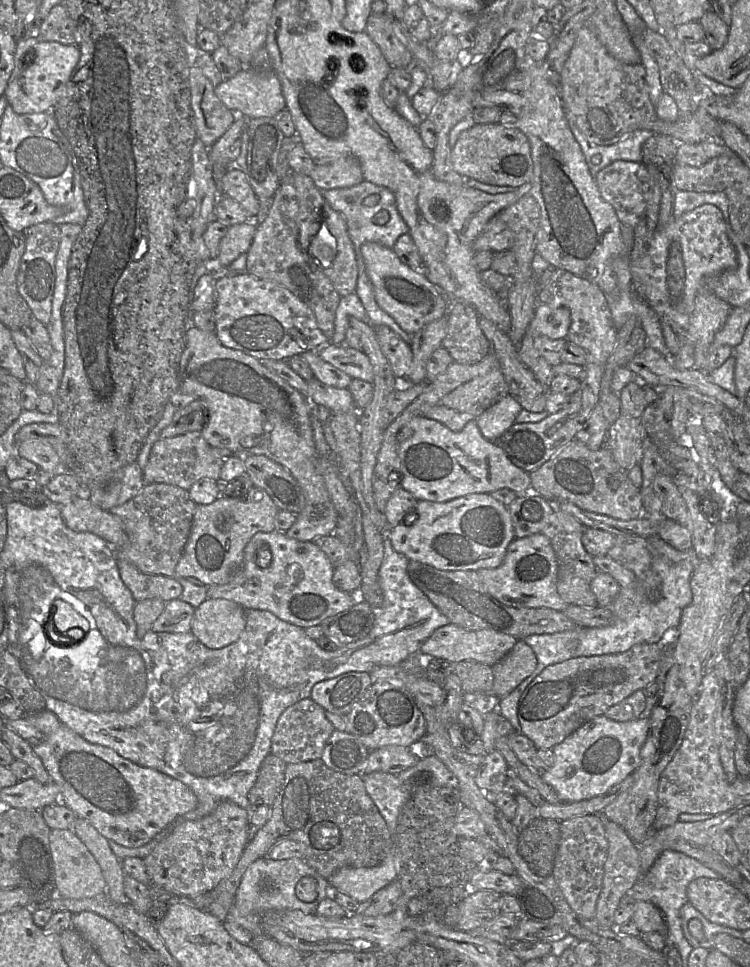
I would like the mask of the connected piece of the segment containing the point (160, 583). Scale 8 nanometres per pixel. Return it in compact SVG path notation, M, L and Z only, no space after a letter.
M118 557L117 565L122 581L136 601L159 598L169 602L182 594L183 587L176 577L143 573L124 557Z

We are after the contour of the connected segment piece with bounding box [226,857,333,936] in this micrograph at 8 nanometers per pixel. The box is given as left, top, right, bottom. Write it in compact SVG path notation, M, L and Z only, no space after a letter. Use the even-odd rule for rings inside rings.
M268 857L254 861L245 871L237 889L233 905L226 921L235 923L248 930L252 935L264 934L263 919L265 914L299 910L305 914L315 914L320 901L328 897L328 889L333 886L311 868L304 859L290 858L273 860ZM303 877L312 877L317 882L317 899L303 902L296 896L296 885Z

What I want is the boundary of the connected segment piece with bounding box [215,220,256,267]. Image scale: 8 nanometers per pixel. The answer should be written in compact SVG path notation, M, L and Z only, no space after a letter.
M253 220L228 227L219 244L215 265L228 267L236 258L249 250L256 231Z

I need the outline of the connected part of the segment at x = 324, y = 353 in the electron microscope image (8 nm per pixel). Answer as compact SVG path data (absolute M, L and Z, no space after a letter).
M332 343L325 344L317 351L324 361L348 374L352 379L373 382L373 367L364 352Z

